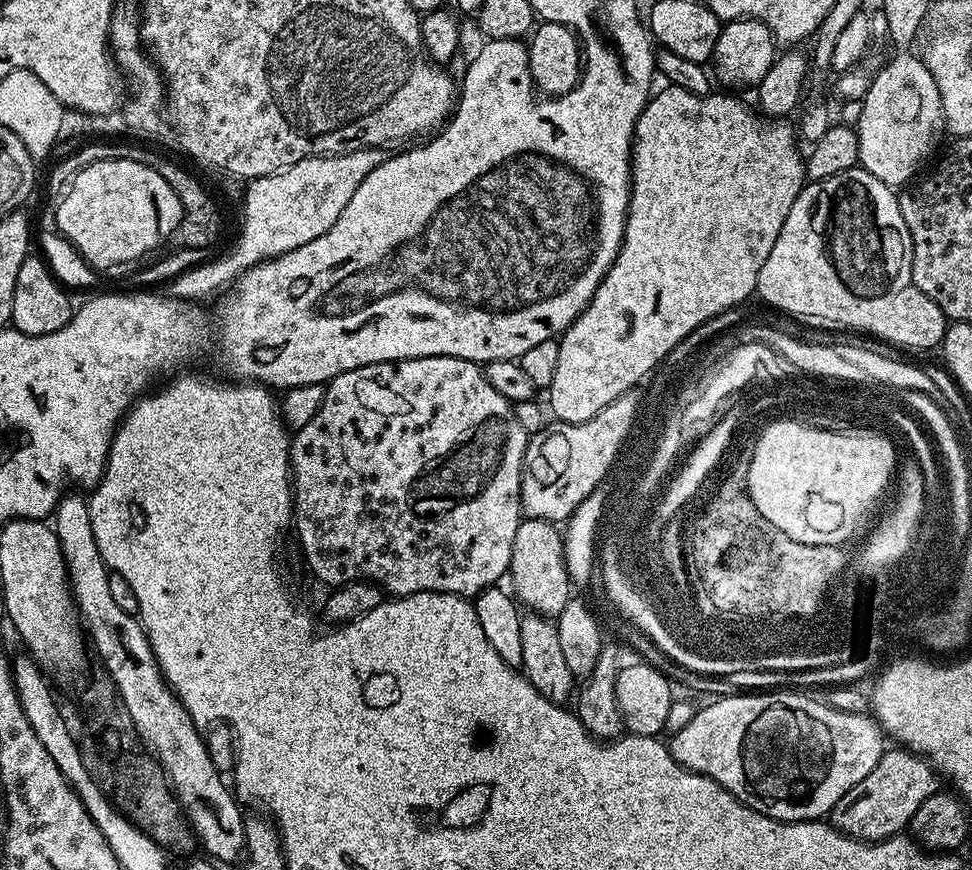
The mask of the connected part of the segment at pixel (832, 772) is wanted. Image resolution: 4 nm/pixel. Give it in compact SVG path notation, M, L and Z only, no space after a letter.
M760 690L755 694L727 694L721 695L719 698L713 699L703 708L697 707L694 718L690 718L690 722L686 722L686 726L682 726L682 730L678 730L678 734L674 734L667 741L668 749L672 752L672 757L678 761L681 766L688 768L691 772L697 772L703 776L709 776L714 782L718 782L718 786L722 786L730 794L734 794L734 798L738 798L748 808L752 808L755 812L761 812L770 817L771 820L820 820L827 817L837 802L858 782L865 778L866 774L873 770L874 766L885 754L886 733L871 715L865 713L846 713L842 710L832 709L828 705L823 705L813 699L811 695L805 694L800 690Z

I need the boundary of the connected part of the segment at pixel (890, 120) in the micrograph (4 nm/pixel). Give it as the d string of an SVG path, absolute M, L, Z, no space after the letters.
M912 52L895 53L892 58L878 74L873 75L871 86L860 104L862 108L856 129L859 134L859 165L888 187L900 188L914 178L912 176L933 154L941 134L944 134L945 126L937 82L923 59Z

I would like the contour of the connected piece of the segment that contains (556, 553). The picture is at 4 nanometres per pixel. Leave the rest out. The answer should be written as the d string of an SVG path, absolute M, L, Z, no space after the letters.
M521 519L518 534L514 534L514 550L510 558L508 576L515 599L535 615L556 618L569 599L574 596L564 561L564 538L555 523L538 519Z

